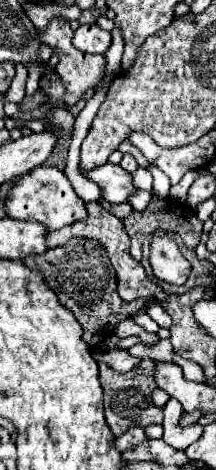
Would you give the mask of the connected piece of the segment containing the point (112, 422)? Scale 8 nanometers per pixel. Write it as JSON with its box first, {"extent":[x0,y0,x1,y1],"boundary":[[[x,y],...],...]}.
{"extent":[99,360,163,436],"boundary":[[[143,360],[139,366],[135,366],[127,374],[119,374],[111,370],[107,364],[99,364],[99,378],[105,392],[105,414],[107,414],[105,420],[115,436],[121,436],[133,426],[145,428],[145,426],[163,422],[163,408],[155,406],[151,400],[151,394],[157,388],[153,372],[155,372],[153,360]]]}

